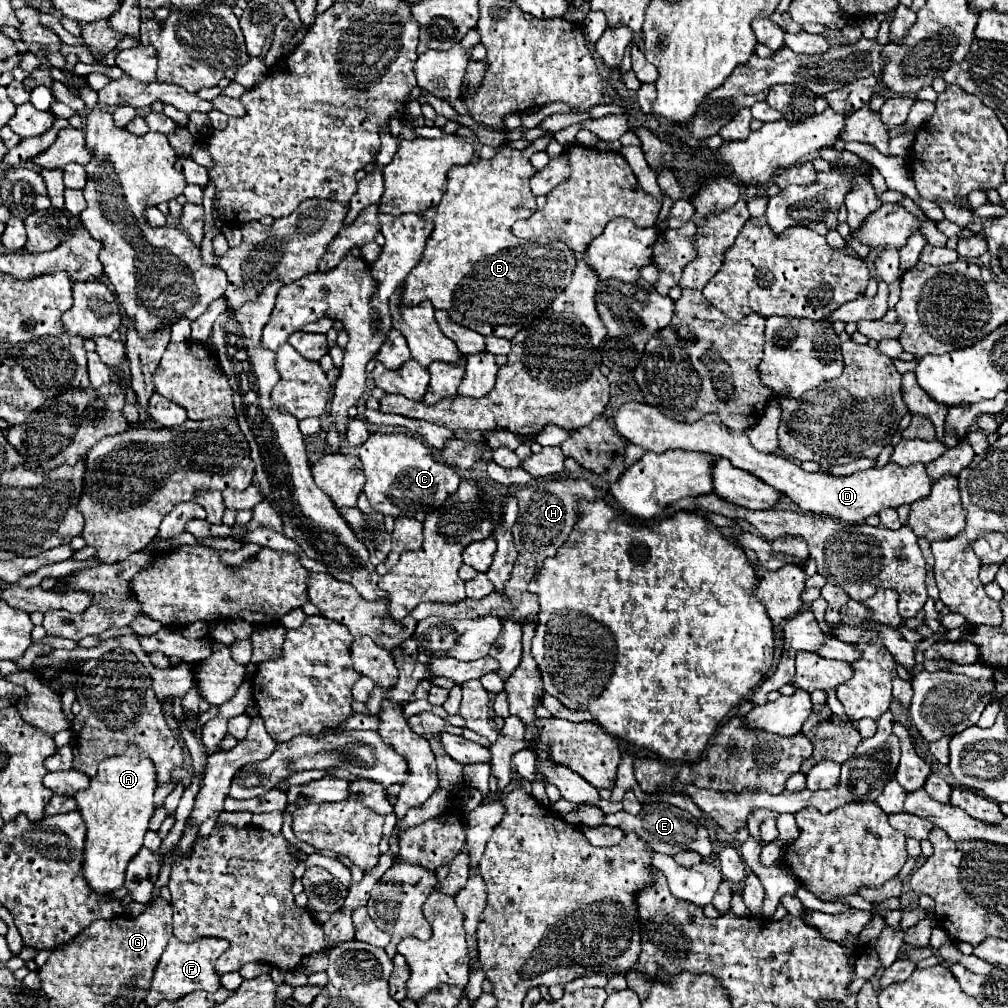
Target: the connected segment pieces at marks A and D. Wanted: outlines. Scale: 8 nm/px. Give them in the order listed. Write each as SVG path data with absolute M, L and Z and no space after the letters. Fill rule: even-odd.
M129 744L121 754L103 760L99 764L99 772L91 778L91 786L75 796L87 826L83 872L95 892L107 894L123 886L127 864L143 846L147 822L155 812L155 788L157 780L151 758L135 744Z
M627 402L615 412L613 422L619 434L627 438L631 444L637 444L655 454L663 454L667 450L691 450L691 452L723 456L731 460L735 468L741 468L757 476L765 484L789 496L803 512L817 514L817 516L831 516L845 522L863 522L867 516L879 514L883 508L899 508L903 504L913 504L921 498L927 498L933 486L923 464L911 464L903 468L899 464L889 462L881 468L863 470L849 476L833 476L823 470L805 472L799 464L793 464L791 460L783 456L755 450L745 432L729 430L725 424L721 424L717 414L705 414L701 420L687 424L687 422L677 422L673 418L663 416L655 406Z

